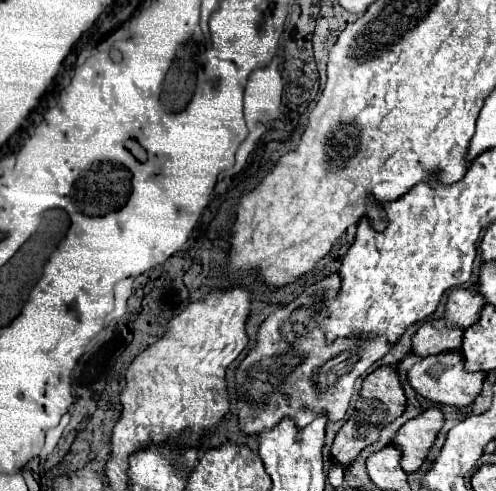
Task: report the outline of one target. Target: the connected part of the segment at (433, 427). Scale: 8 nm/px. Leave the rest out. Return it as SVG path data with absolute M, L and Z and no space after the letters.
M430 407L424 413L416 415L414 419L406 421L398 429L392 445L402 451L400 465L406 473L416 471L424 463L428 449L436 439L436 433L442 429L442 421L444 421L442 411L438 407Z

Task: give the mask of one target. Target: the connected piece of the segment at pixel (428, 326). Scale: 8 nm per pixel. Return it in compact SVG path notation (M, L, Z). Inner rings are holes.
M444 319L426 321L412 337L412 353L420 357L438 355L444 351L456 351L462 345L462 329L446 327Z

